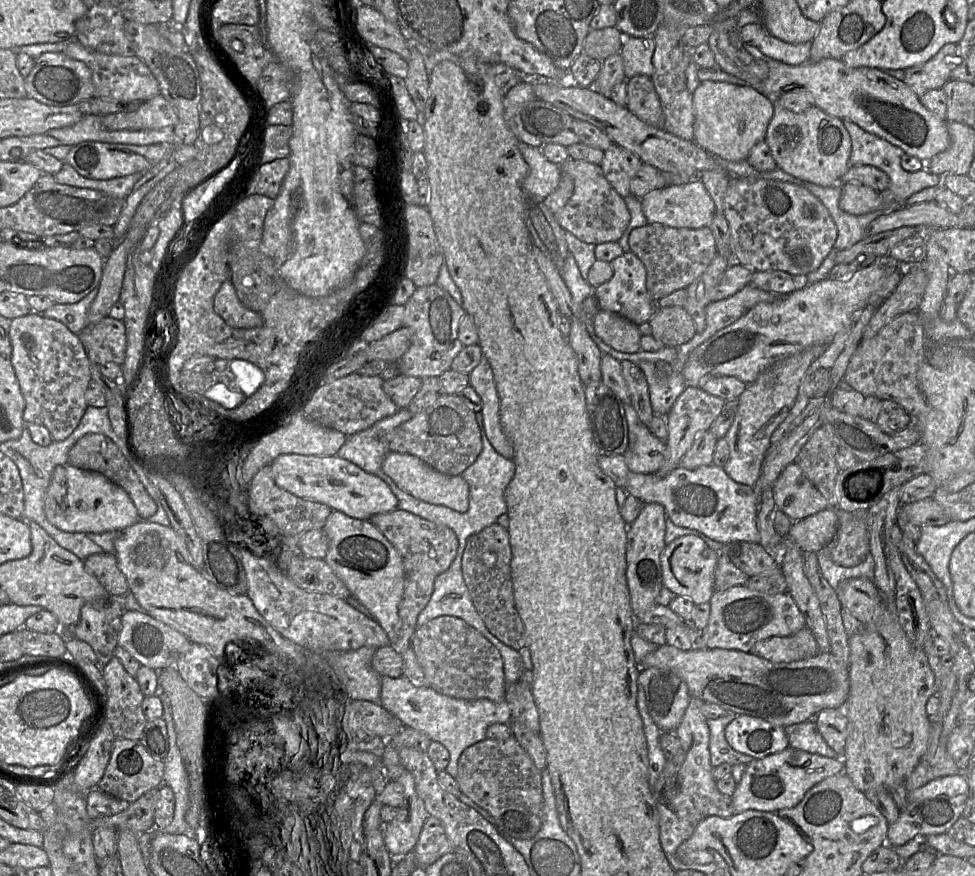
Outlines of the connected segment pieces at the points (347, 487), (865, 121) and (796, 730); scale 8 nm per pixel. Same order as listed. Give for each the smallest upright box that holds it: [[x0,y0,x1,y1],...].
[[270,454,398,520],[762,58,950,161],[784,721,841,758]]

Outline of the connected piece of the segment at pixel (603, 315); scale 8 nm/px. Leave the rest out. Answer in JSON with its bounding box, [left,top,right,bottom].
[593,311,647,353]

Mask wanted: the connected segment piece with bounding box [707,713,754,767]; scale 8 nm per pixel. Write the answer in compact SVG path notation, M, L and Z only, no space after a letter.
M734 713L717 719L708 719L707 726L709 728L709 752L712 767L727 763L731 766L737 764L750 764L754 758L751 756L735 751L725 738L725 728L737 717Z

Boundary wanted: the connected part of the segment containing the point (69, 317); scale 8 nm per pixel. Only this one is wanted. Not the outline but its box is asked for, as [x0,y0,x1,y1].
[40,288,98,334]

